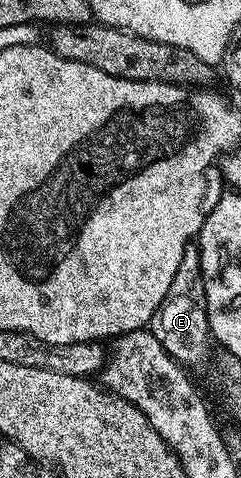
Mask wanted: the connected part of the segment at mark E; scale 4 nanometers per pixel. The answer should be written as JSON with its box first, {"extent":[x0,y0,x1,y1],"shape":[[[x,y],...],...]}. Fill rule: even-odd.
{"extent":[150,240,214,368],"shape":[[[193,240],[186,244],[186,252],[182,252],[178,272],[170,283],[170,292],[166,292],[166,300],[162,300],[158,312],[152,318],[150,329],[158,344],[162,344],[164,351],[181,366],[193,368],[192,366],[207,364],[208,353],[214,347],[214,339],[208,323],[206,284],[202,276],[199,241]]]}

